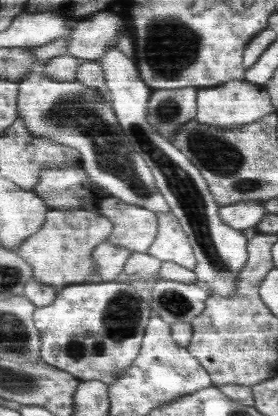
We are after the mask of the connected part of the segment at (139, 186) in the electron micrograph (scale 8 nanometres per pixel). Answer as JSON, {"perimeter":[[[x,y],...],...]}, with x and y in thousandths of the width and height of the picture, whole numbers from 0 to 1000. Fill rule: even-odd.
{"perimeter":[[[119,171],[72,195],[65,233],[72,279],[144,332],[187,332],[295,363],[317,425],[396,471],[504,493],[568,512],[619,507],[619,495],[568,450],[540,394],[489,361],[453,325],[414,267],[396,219],[302,204],[288,195],[201,195]]]}

